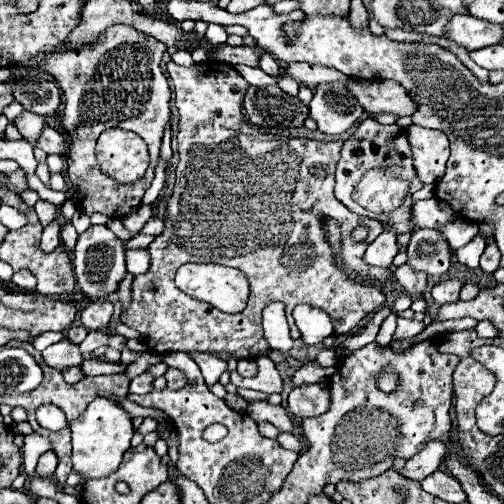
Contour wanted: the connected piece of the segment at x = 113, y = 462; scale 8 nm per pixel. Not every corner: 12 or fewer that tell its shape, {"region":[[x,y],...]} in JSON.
{"region":[[96,398],[70,422],[72,472],[114,473],[130,448],[132,420]]}

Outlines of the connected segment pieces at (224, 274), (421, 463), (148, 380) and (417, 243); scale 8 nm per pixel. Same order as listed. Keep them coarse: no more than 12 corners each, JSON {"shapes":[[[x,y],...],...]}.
{"shapes":[[[187,263],[176,286],[222,312],[242,312],[248,280],[235,268]],[[430,440],[400,474],[422,482],[440,468],[448,446]],[[150,374],[136,376],[130,382],[130,394],[138,396],[152,392]],[[412,232],[408,264],[428,276],[452,264],[446,238]]]}

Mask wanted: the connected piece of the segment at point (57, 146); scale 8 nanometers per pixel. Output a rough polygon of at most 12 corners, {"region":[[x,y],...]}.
{"region":[[50,126],[38,144],[46,154],[66,156],[66,138]]}

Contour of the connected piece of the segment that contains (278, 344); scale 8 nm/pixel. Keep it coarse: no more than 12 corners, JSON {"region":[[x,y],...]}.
{"region":[[284,304],[262,312],[264,338],[272,350],[288,354],[294,346]]}

